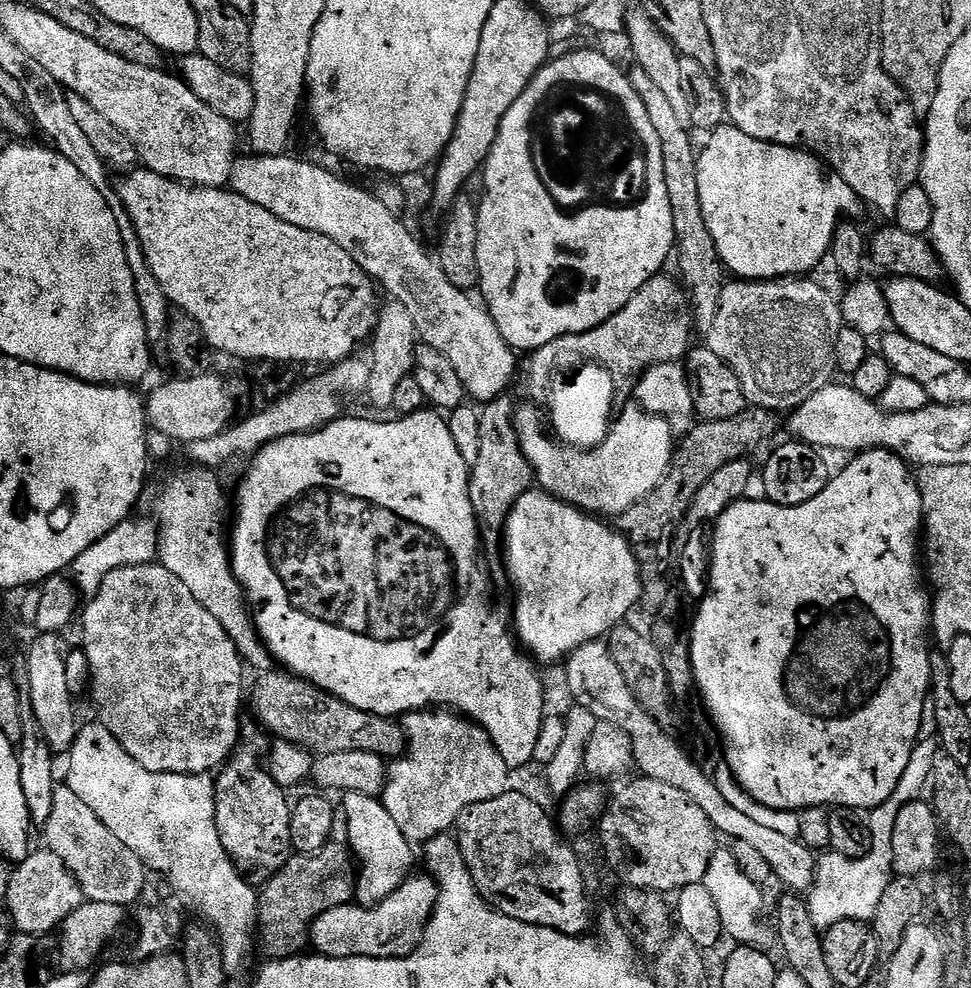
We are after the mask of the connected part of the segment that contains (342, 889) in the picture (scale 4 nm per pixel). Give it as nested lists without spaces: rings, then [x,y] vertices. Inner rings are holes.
[[[329,842],[320,852],[312,855],[293,855],[286,862],[284,871],[270,881],[270,887],[276,892],[259,893],[256,906],[259,947],[261,944],[274,960],[301,955],[309,943],[313,922],[326,914],[326,910],[334,910],[334,906],[353,903],[353,876],[347,843]]]

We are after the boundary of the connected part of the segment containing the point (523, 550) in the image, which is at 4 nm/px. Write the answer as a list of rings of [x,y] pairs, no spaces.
[[[524,492],[510,510],[502,539],[508,576],[516,591],[514,632],[531,659],[541,665],[556,664],[559,660],[561,663],[570,653],[578,650],[578,646],[607,637],[612,629],[629,619],[628,611],[640,604],[640,567],[624,535],[611,523],[581,512],[573,504],[566,504],[549,492]]]

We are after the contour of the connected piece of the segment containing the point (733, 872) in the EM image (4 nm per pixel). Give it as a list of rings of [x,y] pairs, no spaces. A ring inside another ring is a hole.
[[[717,847],[714,855],[711,856],[710,864],[704,875],[702,883],[713,895],[717,903],[718,914],[721,915],[722,926],[725,935],[733,943],[747,946],[768,948],[774,942],[774,932],[767,924],[762,922],[764,912],[764,896],[761,885],[751,882],[750,878],[742,872],[737,859],[734,858],[731,849]]]

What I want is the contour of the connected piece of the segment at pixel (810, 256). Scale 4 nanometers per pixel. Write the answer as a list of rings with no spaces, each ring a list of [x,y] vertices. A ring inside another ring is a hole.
[[[725,122],[720,127],[711,129],[709,136],[712,137],[705,142],[704,148],[702,144],[696,162],[698,202],[702,202],[702,218],[706,218],[706,230],[710,230],[710,238],[714,238],[714,246],[718,250],[720,261],[723,262],[725,269],[738,280],[782,280],[800,278],[811,273],[808,271],[818,267],[829,255],[835,230],[841,221],[845,218],[856,218],[860,208],[862,209],[862,202],[854,194],[854,190],[850,190],[850,186],[846,186],[846,182],[842,182],[838,173],[833,172],[820,157],[813,156],[811,152],[806,152],[803,148],[787,148],[785,144],[771,144],[765,140],[750,138],[750,134],[742,134],[742,130],[735,128],[731,122]]]

